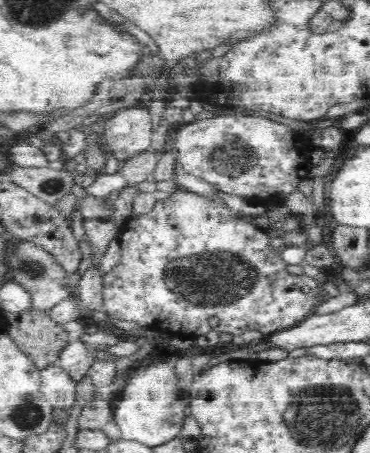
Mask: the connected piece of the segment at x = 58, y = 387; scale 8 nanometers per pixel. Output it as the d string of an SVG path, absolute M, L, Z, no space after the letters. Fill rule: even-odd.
M57 364L41 372L42 394L56 414L71 409L76 404L76 384L70 374Z

